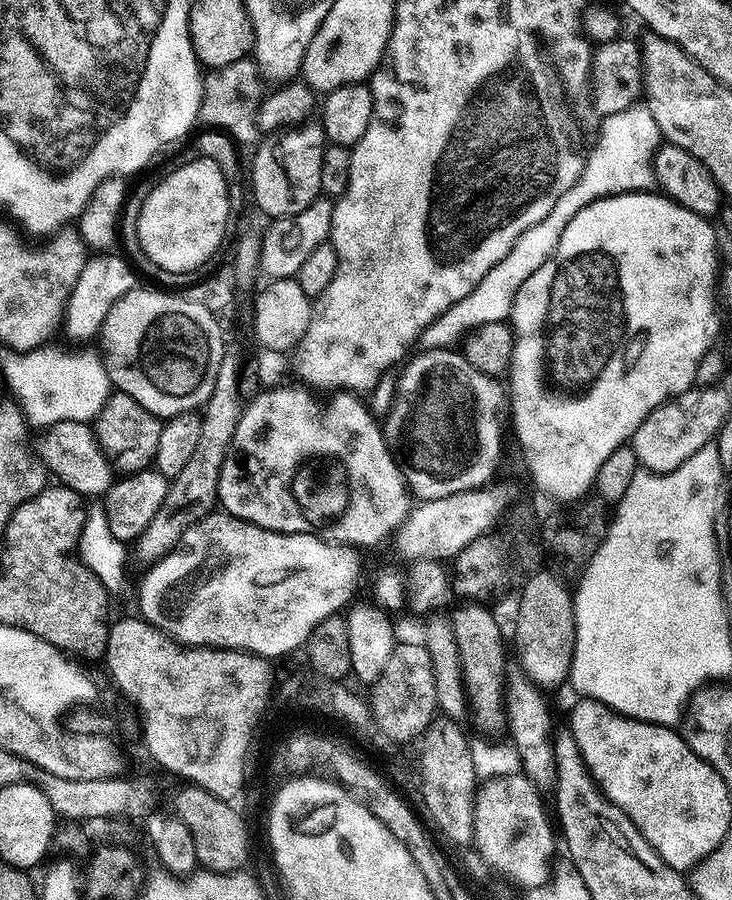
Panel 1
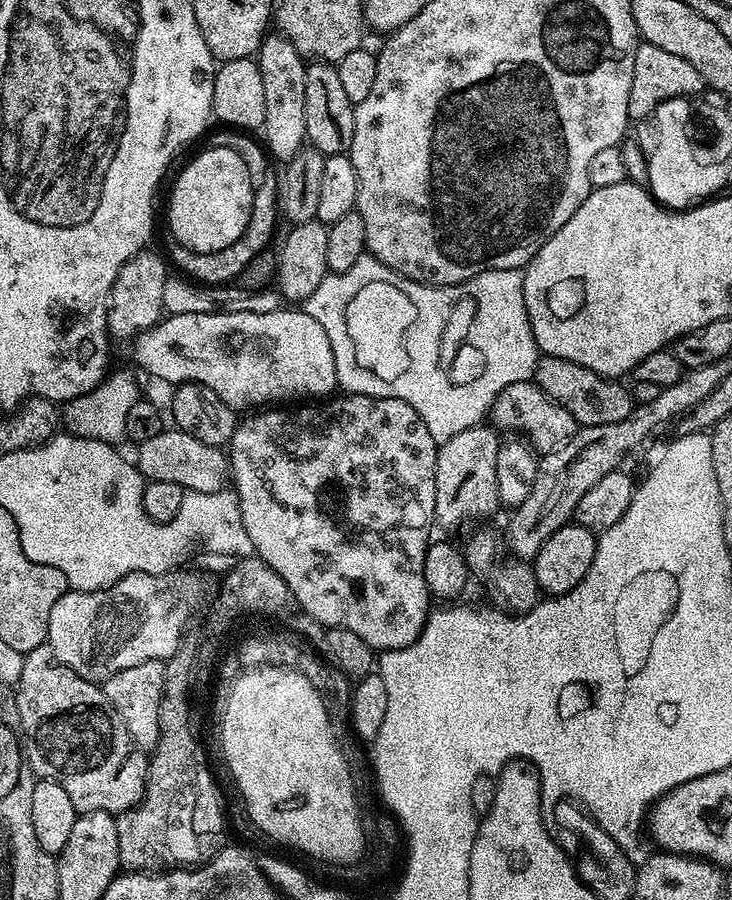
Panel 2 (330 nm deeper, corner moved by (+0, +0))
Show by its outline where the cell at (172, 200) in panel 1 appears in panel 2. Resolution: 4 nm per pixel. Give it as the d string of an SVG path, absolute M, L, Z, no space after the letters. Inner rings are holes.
M209 146L200 152L180 172L176 185L172 188L172 197L168 200L168 228L172 231L172 240L202 254L214 254L218 250L226 250L226 246L234 246L238 238L246 230L250 222L250 210L254 202L255 187L250 178L250 170L246 170L246 162L232 148Z

